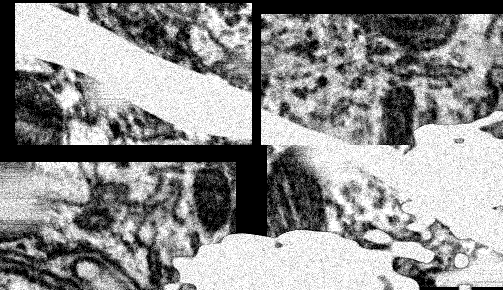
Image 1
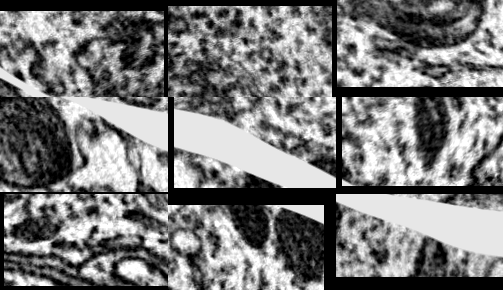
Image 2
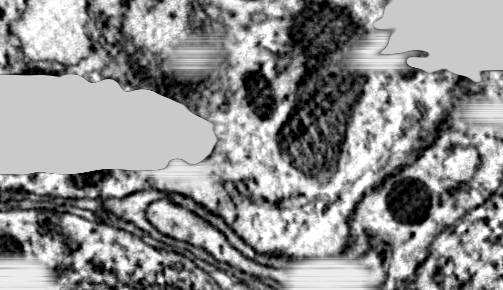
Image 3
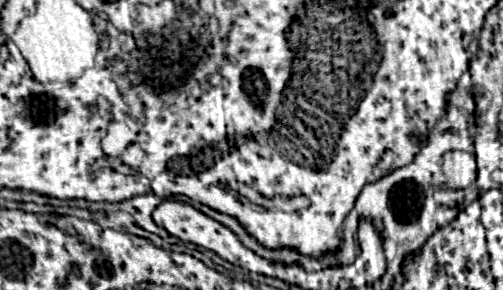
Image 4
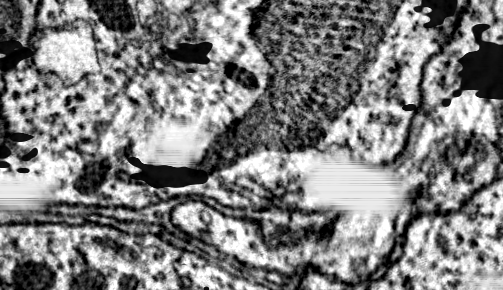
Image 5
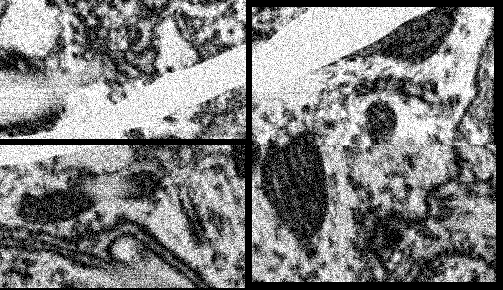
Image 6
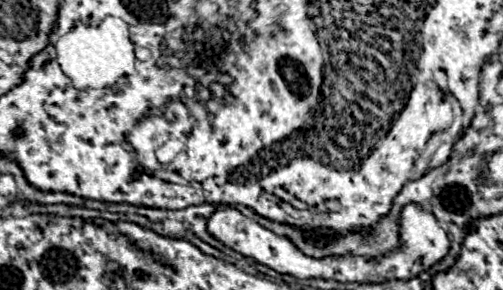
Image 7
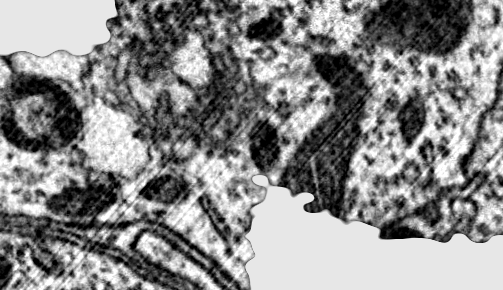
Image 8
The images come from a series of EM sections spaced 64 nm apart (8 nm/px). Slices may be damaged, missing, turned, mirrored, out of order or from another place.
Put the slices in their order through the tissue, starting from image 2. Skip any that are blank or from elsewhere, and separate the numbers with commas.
2, 1, 6, 8, 3, 4, 7, 5

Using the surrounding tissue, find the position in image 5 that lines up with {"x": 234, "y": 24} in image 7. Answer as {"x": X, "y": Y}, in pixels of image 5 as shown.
{"x": 183, "y": 36}

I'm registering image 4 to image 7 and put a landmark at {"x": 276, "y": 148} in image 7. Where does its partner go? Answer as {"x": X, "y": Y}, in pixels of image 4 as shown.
{"x": 229, "y": 135}

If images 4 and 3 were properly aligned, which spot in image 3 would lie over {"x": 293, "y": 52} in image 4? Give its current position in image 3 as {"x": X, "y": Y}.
{"x": 289, "y": 43}

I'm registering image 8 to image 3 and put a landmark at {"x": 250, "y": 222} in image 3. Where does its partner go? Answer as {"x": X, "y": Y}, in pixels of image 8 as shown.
{"x": 243, "y": 256}

